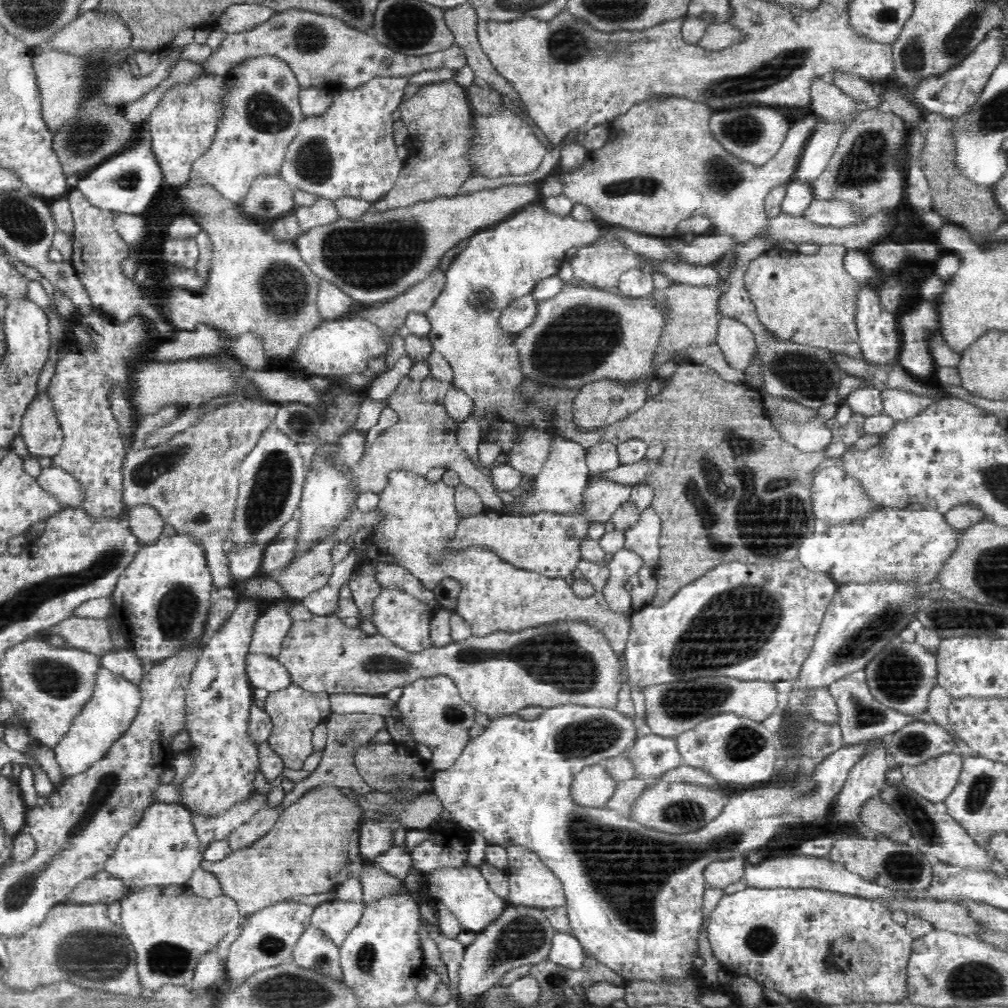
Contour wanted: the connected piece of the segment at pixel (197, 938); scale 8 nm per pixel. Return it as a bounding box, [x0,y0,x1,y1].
[120,887,245,988]

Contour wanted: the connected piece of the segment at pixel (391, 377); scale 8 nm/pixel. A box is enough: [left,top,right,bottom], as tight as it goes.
[367,355,415,401]

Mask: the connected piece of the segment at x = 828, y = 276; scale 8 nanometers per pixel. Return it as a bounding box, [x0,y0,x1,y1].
[744,243,863,359]

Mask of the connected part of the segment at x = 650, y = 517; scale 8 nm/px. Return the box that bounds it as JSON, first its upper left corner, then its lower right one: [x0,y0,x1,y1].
[624,506,660,568]

